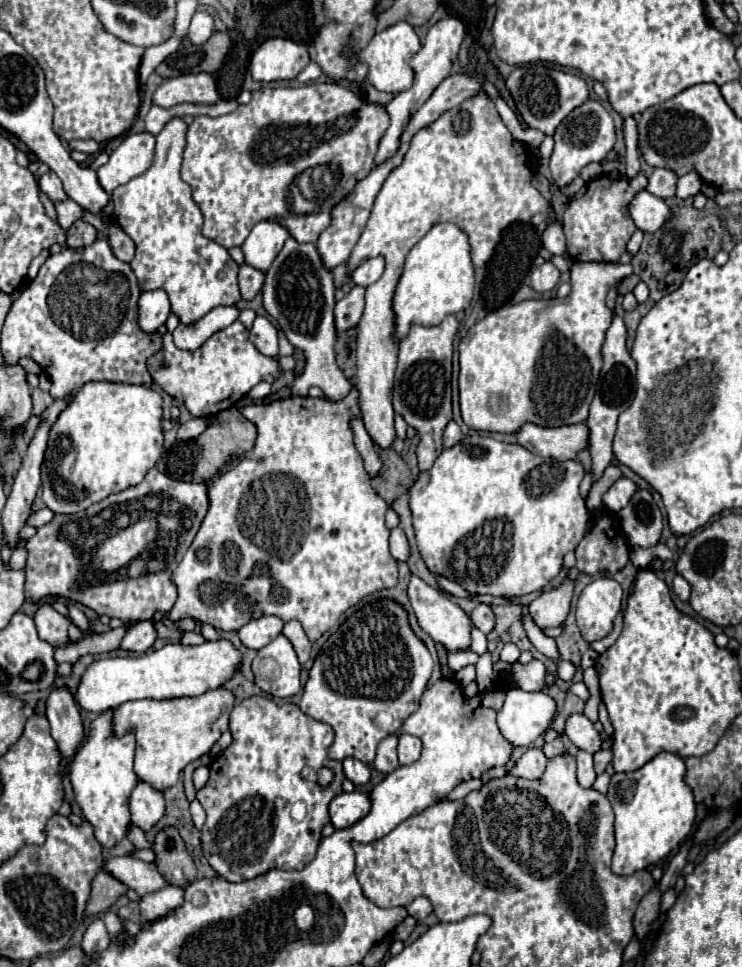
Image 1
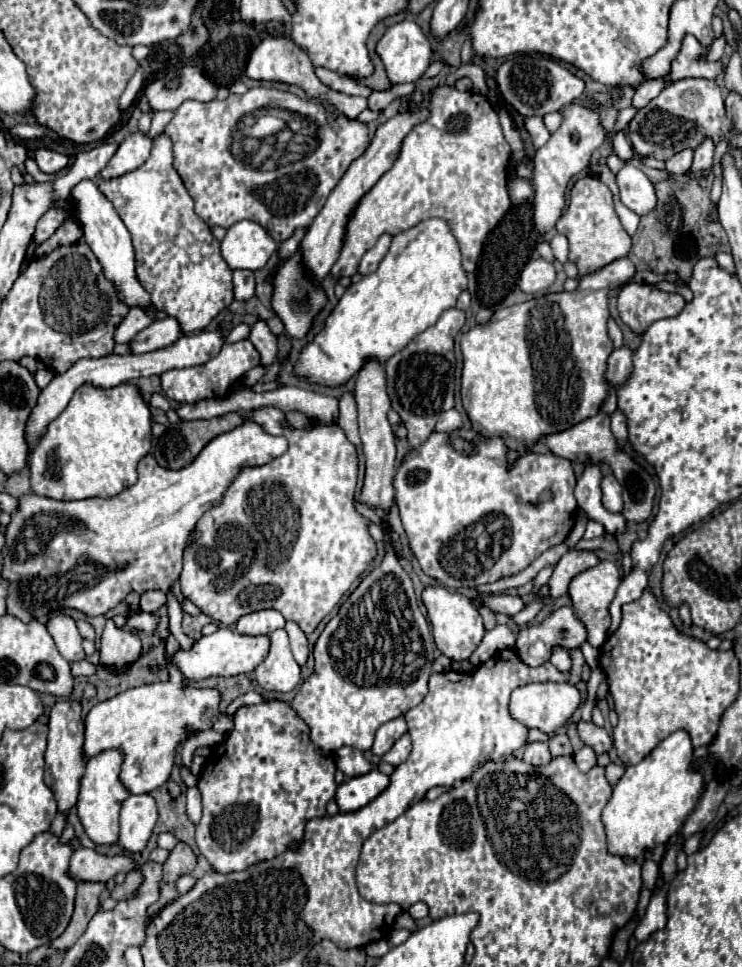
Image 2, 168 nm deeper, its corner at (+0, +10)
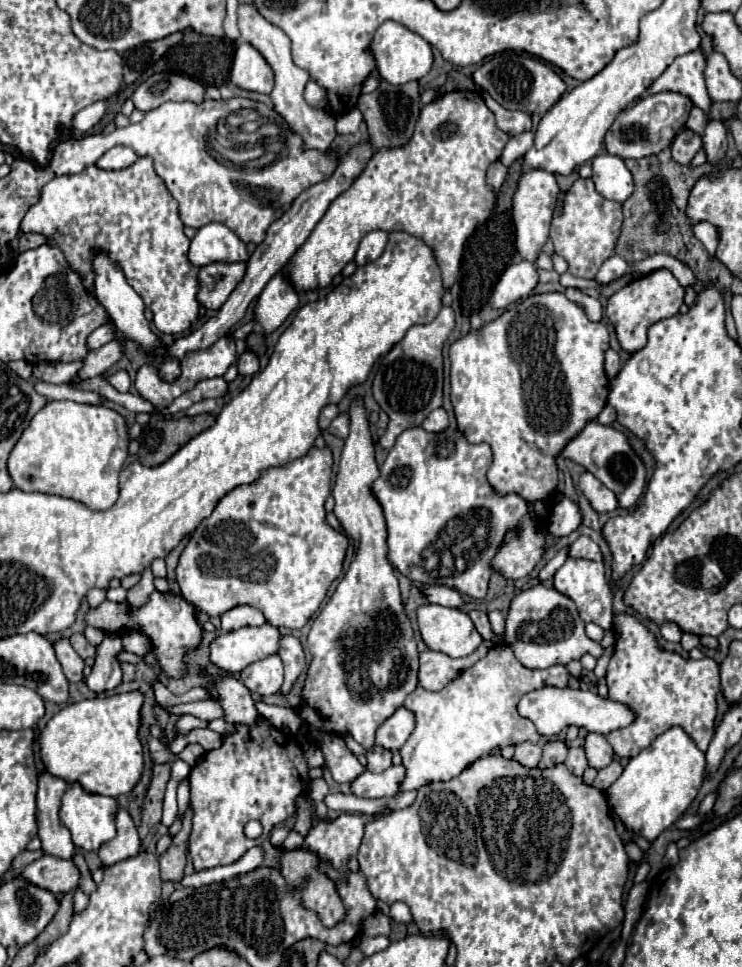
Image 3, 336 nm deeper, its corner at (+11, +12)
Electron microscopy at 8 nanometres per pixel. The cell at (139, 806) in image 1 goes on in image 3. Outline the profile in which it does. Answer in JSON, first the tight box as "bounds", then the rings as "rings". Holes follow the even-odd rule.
{"bounds":[100,807,140,865],"rings":[[[120,807],[116,813],[116,837],[106,841],[100,847],[100,859],[104,865],[114,865],[118,861],[124,861],[128,857],[134,857],[140,849],[140,837],[138,837],[138,829],[134,825],[132,815],[128,813],[128,809]]]}

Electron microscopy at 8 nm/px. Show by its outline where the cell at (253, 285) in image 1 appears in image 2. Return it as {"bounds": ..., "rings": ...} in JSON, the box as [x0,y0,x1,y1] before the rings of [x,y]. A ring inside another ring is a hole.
{"bounds":[233,269,255,301],"rings":[[[243,269],[233,271],[233,295],[237,301],[247,301],[255,295],[253,271],[243,271]]]}

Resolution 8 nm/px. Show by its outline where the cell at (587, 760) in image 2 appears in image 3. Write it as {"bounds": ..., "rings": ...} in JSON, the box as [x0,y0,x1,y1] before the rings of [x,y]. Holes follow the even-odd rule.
{"bounds":[564,747,588,775],"rings":[[[570,747],[564,765],[566,765],[574,775],[582,775],[584,769],[588,767],[588,763],[586,763],[586,755],[584,755],[584,749],[582,749],[582,747]]]}

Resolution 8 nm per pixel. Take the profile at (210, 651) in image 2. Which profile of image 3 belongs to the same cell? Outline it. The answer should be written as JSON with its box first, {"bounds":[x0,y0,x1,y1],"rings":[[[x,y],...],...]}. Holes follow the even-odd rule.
{"bounds":[208,623,278,673],"rings":[[[270,623],[260,627],[242,627],[218,635],[208,651],[210,661],[228,673],[240,673],[244,667],[278,651],[278,629]]]}

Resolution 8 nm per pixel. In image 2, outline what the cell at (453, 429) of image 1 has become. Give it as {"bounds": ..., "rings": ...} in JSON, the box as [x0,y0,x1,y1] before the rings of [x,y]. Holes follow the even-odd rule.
{"bounds":[435,409,461,433],"rings":[[[449,409],[449,411],[441,413],[435,431],[449,433],[449,431],[455,431],[455,429],[461,429],[461,415],[459,415],[459,411],[457,409]]]}

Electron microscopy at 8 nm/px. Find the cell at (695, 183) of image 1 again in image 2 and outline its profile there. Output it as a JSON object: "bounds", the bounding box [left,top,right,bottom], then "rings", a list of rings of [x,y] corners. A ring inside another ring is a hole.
{"bounds":[691,139,715,171],"rings":[[[705,139],[705,141],[695,149],[695,159],[693,159],[691,171],[709,169],[709,167],[713,165],[713,151],[715,151],[713,139]]]}

